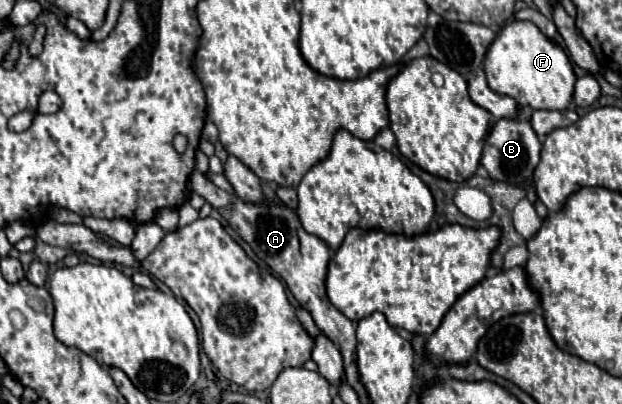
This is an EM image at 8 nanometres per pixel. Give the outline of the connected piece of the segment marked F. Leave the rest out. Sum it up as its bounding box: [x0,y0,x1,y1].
[483,23,575,111]

